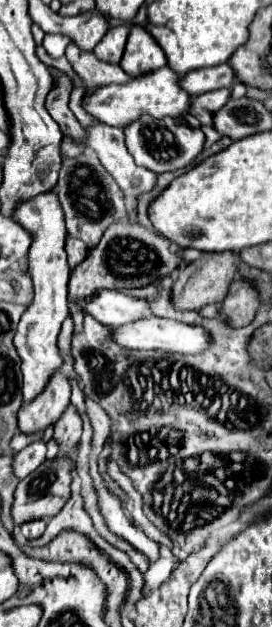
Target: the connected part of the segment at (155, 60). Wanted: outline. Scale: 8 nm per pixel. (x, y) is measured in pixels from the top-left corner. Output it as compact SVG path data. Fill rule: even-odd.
M132 25L120 65L130 77L140 77L140 73L148 73L148 69L164 67L166 55L142 25Z

